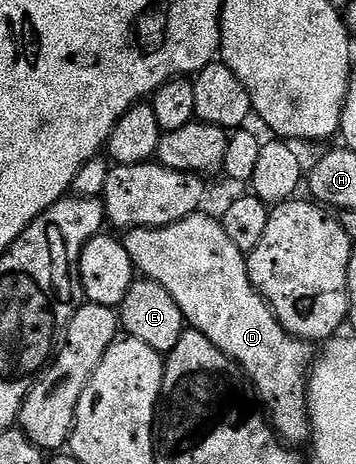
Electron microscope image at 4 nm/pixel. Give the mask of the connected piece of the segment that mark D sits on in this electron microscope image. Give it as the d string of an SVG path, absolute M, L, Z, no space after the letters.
M196 214L189 218L181 218L181 222L173 222L169 226L161 226L160 228L130 229L130 231L122 237L125 250L129 250L129 258L133 262L136 273L138 273L140 277L157 282L161 286L165 286L165 290L169 290L169 298L173 298L173 302L177 302L177 306L181 310L184 321L186 321L190 327L196 328L201 334L205 334L205 338L209 338L209 342L213 342L213 346L217 346L217 350L224 352L228 358L234 360L235 363L242 368L244 377L246 377L252 389L257 393L258 399L265 405L276 436L288 446L299 446L295 444L306 445L311 439L311 422L307 418L305 381L311 371L311 365L316 359L316 349L311 349L314 347L312 347L308 341L298 340L298 338L290 336L290 334L283 329L281 322L273 314L273 310L267 305L266 300L264 300L262 294L255 289L253 282L249 278L249 274L247 273L247 256L241 250L237 250L237 246L233 246L229 234L225 234L222 223L220 223L216 217L214 220L211 216L203 215L204 214Z

